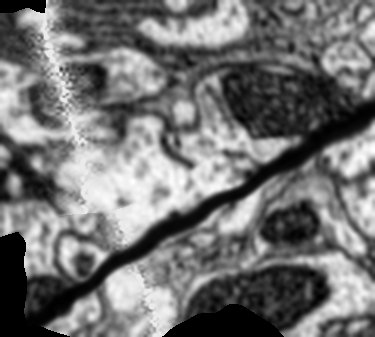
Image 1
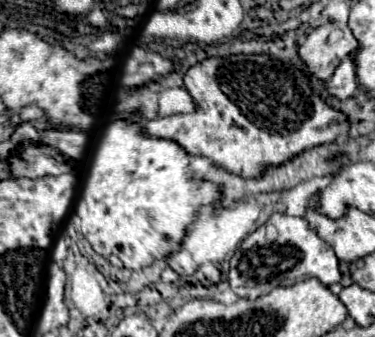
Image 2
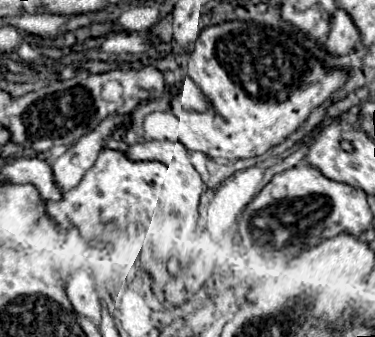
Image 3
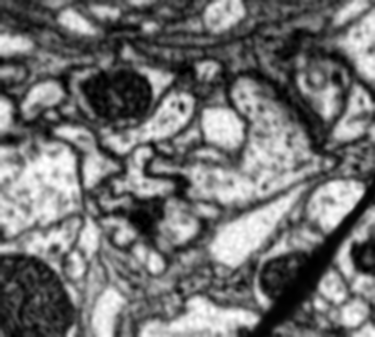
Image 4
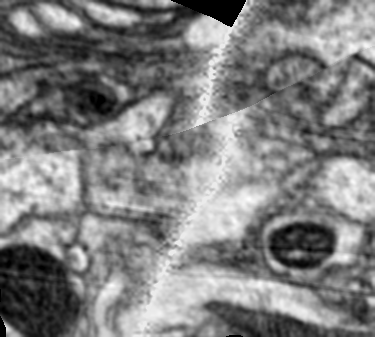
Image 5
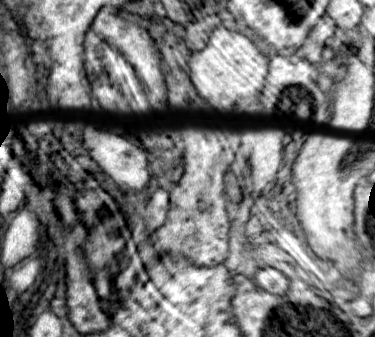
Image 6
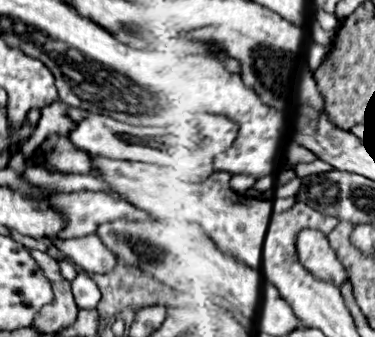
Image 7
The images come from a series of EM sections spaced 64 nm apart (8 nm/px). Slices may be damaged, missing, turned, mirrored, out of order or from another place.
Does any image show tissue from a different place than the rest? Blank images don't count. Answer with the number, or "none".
7

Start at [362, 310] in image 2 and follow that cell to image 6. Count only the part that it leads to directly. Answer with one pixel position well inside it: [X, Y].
[313, 44]

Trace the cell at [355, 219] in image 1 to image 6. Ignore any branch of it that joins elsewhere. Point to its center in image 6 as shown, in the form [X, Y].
[230, 76]

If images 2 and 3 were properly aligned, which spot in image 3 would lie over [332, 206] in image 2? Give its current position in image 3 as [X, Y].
[348, 146]

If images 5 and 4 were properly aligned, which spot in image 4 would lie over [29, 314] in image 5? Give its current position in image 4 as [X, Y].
[8, 320]

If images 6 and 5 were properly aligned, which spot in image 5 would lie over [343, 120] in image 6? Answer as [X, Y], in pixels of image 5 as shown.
[291, 294]

